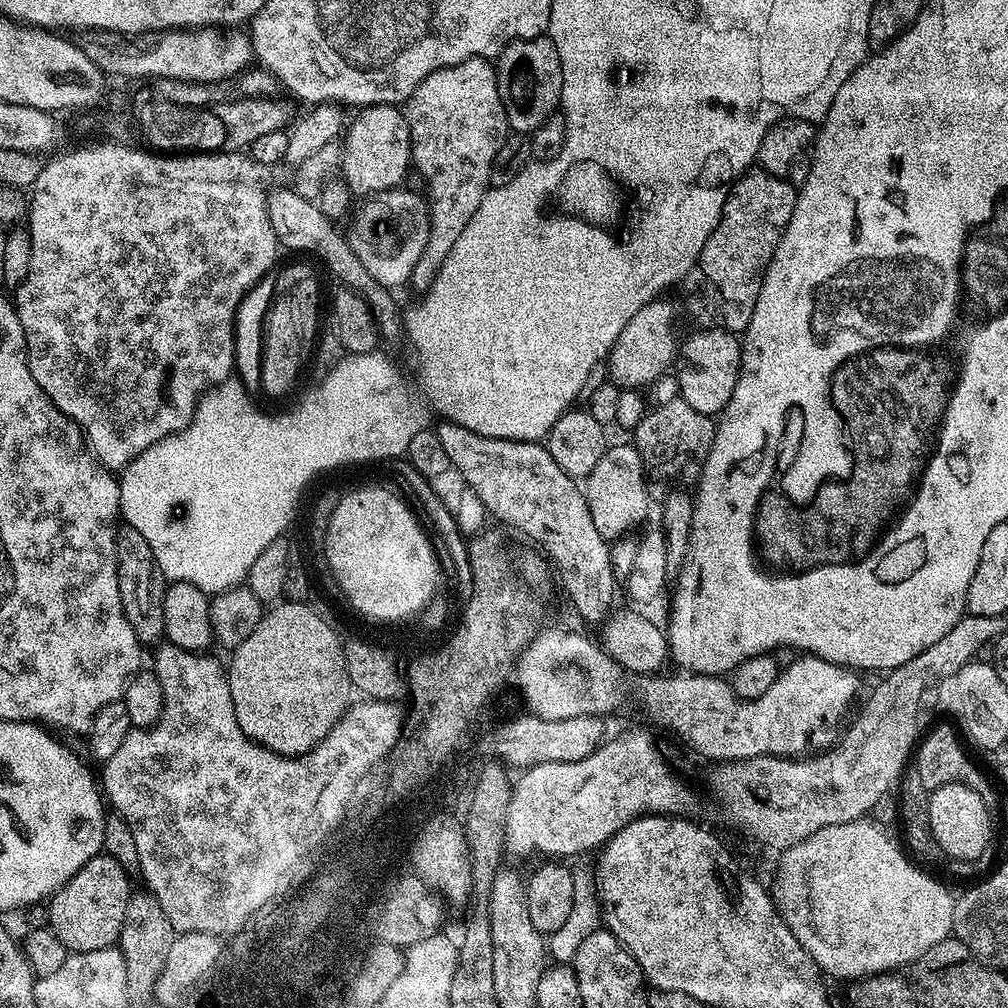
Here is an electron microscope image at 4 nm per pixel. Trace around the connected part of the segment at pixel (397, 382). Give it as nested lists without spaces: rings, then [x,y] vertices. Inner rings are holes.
[[[382,352],[345,355],[297,408],[277,416],[259,412],[239,378],[223,380],[200,397],[192,421],[182,431],[162,438],[123,468],[118,476],[120,515],[127,527],[146,538],[165,581],[190,582],[209,594],[243,585],[257,552],[288,524],[292,500],[316,468],[328,468],[340,464],[340,460],[352,460],[356,466],[363,465],[364,460],[388,462],[388,452],[398,452],[402,457],[407,453],[410,438],[425,424],[403,374]]]

